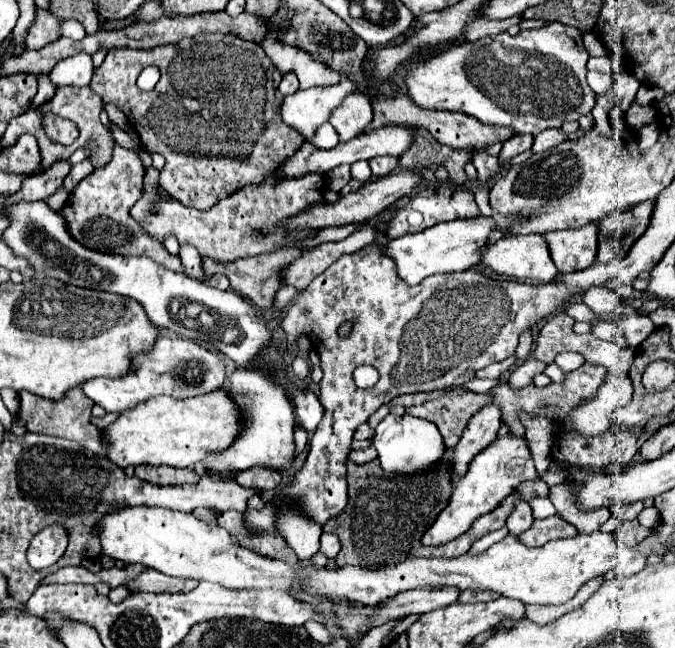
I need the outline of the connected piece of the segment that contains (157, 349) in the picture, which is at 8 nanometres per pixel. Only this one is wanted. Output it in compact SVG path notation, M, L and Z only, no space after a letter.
M160 337L156 341L152 353L136 357L136 361L132 363L132 369L126 377L122 377L122 379L98 377L98 379L86 381L82 385L82 389L94 403L104 407L106 411L122 413L156 395L172 395L178 399L204 395L204 393L210 393L210 391L222 387L224 381L226 381L224 363L216 353L200 347L198 343L194 343L190 339Z

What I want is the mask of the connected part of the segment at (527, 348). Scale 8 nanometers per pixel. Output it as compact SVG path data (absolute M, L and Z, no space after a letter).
M528 329L528 331L524 331L524 333L520 335L520 345L518 345L518 349L516 349L516 357L518 357L520 361L524 361L524 359L528 359L530 351L532 351L532 332Z

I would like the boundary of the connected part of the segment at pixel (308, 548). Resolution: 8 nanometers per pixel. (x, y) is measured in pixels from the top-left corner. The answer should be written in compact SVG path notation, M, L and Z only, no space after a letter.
M284 505L280 513L280 535L300 559L312 559L318 553L322 529L298 515L292 505Z

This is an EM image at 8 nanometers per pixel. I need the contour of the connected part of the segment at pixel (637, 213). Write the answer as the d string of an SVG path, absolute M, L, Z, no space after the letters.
M644 201L634 209L624 209L624 213L610 213L608 219L600 221L600 263L608 263L628 253L634 239L640 237L640 233L644 233L644 225L648 225L652 205L654 201Z

